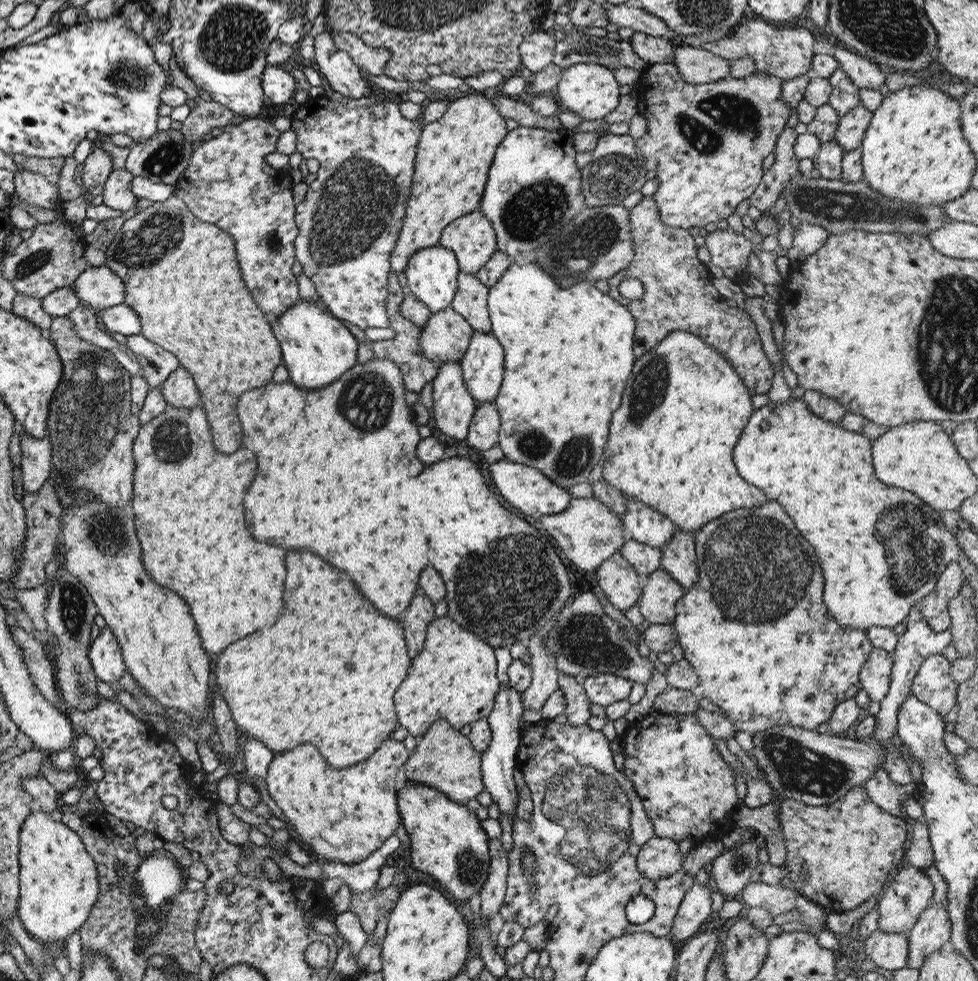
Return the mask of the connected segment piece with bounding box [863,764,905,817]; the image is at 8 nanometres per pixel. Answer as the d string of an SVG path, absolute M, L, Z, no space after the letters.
M883 764L879 765L873 777L863 785L865 792L881 810L897 817L903 811L901 809L901 804L905 799L903 787L887 777L882 770Z

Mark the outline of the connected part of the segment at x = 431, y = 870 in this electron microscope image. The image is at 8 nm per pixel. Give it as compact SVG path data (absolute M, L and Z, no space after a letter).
M404 782L404 786L397 791L396 801L400 824L404 826L411 843L411 866L417 872L437 880L443 890L447 890L459 902L465 902L473 894L479 893L487 879L489 856L487 836L475 814L466 806L451 802L439 790L415 782Z

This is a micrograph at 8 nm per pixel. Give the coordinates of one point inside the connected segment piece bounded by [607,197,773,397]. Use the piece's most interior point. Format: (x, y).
(678, 294)

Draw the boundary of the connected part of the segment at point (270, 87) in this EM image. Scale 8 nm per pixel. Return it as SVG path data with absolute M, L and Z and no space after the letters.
M267 66L260 78L261 90L273 104L291 102L298 86L288 72L284 72L277 66Z

